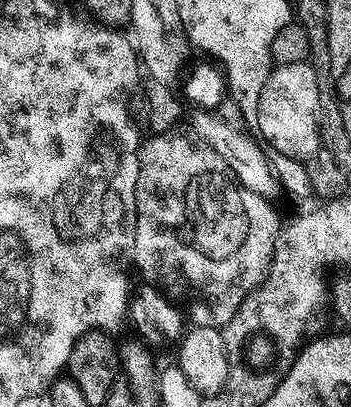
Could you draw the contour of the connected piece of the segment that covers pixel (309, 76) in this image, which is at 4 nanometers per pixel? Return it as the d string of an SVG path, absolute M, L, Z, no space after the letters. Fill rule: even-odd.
M303 61L270 69L267 84L263 84L263 92L259 96L255 130L260 141L274 155L294 158L297 164L308 162L311 156L323 149L319 136L319 80L314 66Z

